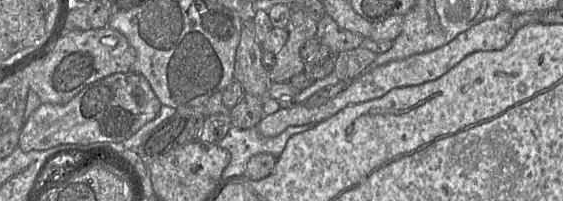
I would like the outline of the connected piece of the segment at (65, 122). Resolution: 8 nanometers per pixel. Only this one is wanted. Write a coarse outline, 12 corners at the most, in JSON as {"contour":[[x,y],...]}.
{"contour":[[140,73],[42,103],[18,147],[121,142],[161,108]]}

